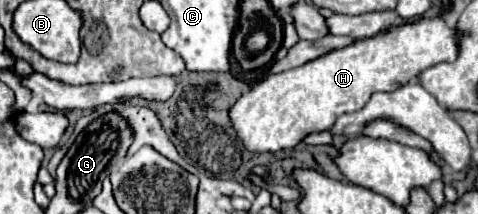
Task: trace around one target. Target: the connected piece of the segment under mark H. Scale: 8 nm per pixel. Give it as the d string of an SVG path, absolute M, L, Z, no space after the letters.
M442 17L420 19L418 23L394 27L370 39L360 39L354 45L326 53L326 57L308 61L302 67L268 75L264 81L260 81L254 89L244 93L234 103L234 107L228 113L230 125L250 153L276 153L282 149L290 149L302 143L304 137L308 137L310 133L328 131L340 115L360 111L370 101L372 93L394 91L410 81L416 81L422 69L428 69L430 65L438 65L444 61L454 61L454 57L458 57L458 31L448 27Z

